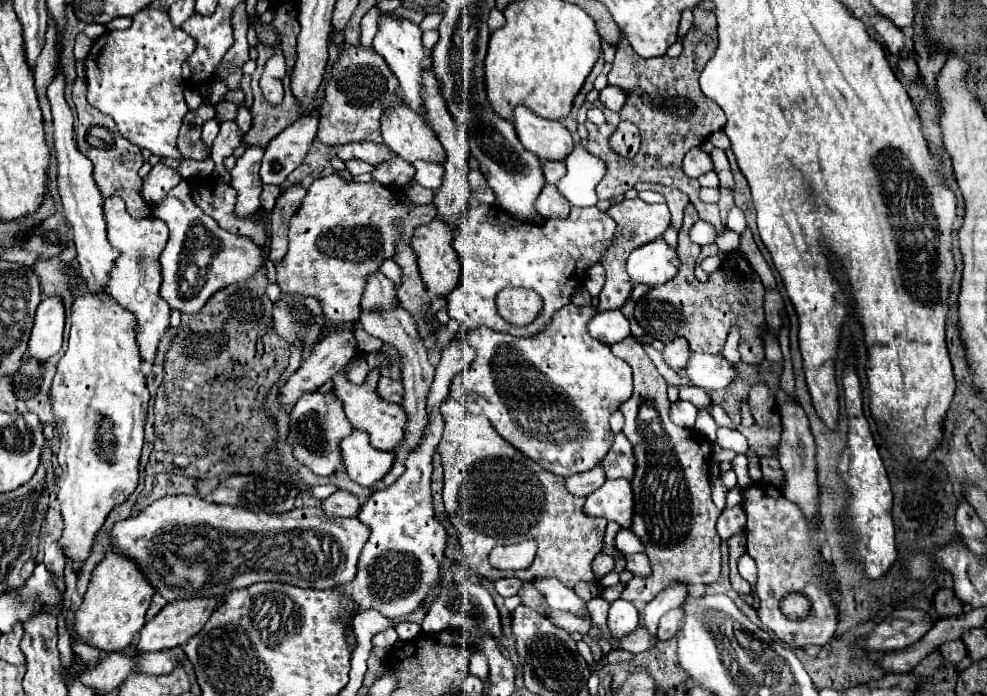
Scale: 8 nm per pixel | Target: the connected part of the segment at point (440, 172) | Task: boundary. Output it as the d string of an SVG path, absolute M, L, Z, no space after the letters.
M418 160L418 162L414 162L414 168L416 168L416 174L414 174L416 184L420 184L424 188L430 188L430 190L438 190L440 188L442 176L444 176L444 168L442 166L426 164L424 160Z

